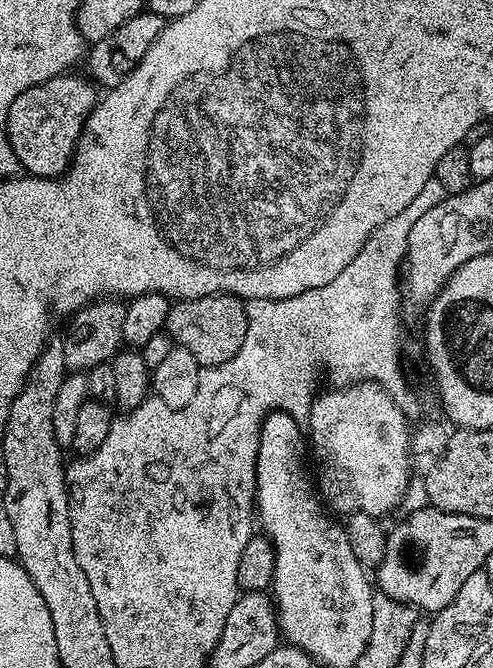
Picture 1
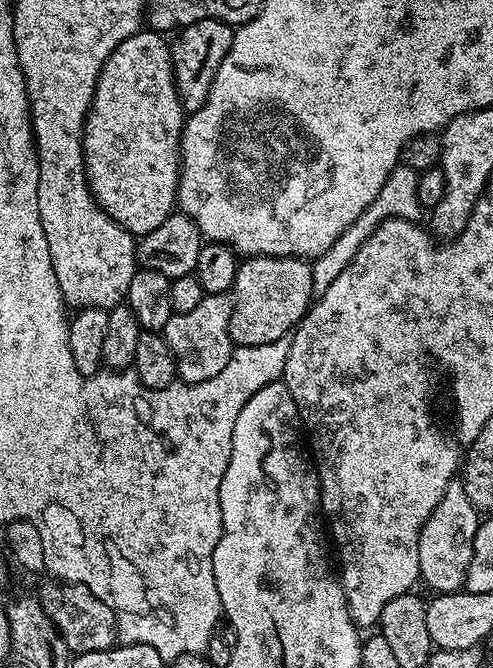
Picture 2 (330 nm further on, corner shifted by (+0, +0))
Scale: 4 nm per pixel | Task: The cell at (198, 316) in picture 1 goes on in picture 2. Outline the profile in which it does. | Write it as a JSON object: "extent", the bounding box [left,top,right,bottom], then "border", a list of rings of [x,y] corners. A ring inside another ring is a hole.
{"extent":[230,256,312,346],"border":[[[249,256],[241,259],[236,265],[236,277],[230,289],[230,338],[233,345],[262,346],[266,342],[285,339],[312,307],[312,287],[312,266],[307,259],[298,256]]]}

